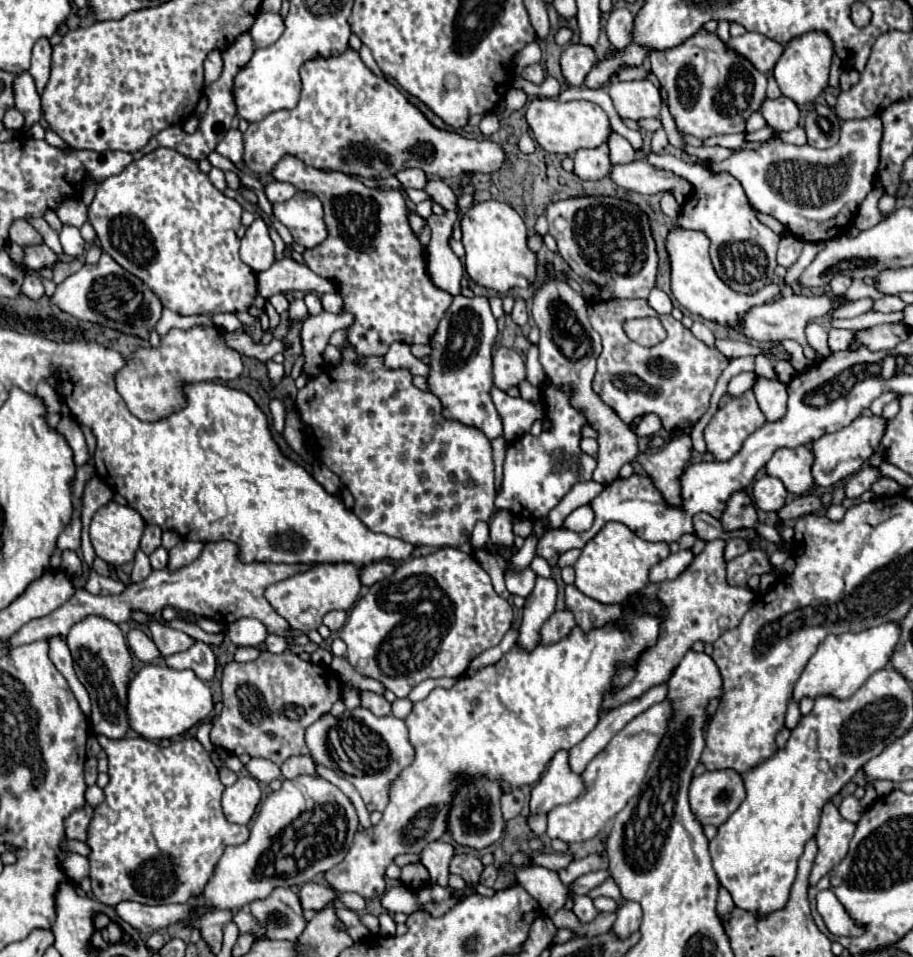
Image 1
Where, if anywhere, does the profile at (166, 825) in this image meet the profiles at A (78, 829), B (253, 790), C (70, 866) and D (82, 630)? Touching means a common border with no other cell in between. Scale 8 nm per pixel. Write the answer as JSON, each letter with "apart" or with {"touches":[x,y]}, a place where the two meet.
{"A":{"touches":[88,824]},"B":{"touches":[225,815]},"C":{"touches":[89,867]},"D":{"touches":[109,737]}}

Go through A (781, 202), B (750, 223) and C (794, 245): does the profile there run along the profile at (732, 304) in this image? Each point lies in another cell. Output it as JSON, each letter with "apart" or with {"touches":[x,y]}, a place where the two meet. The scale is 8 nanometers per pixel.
{"A":{"touches":[814,241]},"B":{"touches":[713,265]},"C":{"touches":[798,257]}}

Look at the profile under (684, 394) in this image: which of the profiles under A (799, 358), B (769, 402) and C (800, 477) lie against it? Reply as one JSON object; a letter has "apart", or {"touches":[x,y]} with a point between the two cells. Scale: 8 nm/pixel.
{"A":"apart","B":"apart","C":"apart"}

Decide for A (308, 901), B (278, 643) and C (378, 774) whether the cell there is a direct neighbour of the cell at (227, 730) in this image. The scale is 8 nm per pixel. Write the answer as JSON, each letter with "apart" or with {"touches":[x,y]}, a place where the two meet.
{"A":"apart","B":{"touches":[274,652]},"C":{"touches":[307,728]}}

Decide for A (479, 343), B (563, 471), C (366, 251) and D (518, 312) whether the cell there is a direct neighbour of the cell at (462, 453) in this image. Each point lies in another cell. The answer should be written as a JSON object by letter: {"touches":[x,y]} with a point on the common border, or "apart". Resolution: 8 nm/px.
{"A":{"touches":[457,420]},"B":{"touches":[494,501]},"C":{"touches":[359,355]},"D":"apart"}

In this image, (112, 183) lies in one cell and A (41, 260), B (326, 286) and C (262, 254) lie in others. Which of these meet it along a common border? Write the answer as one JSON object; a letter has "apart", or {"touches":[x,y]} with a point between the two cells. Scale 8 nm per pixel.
{"A":"apart","B":{"touches":[257,283]},"C":{"touches":[244,262]}}

